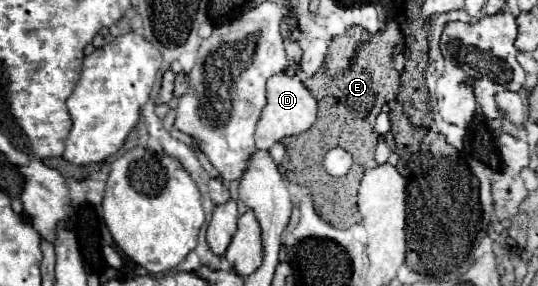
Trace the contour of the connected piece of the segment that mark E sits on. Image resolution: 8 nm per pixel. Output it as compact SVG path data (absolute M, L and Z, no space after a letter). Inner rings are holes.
M389 20L387 28L383 32L377 32L377 34L369 34L363 28L353 26L343 36L333 38L321 70L305 80L305 86L309 88L309 92L315 96L315 100L319 104L317 122L311 130L307 130L299 136L283 138L283 144L287 146L287 156L283 160L283 168L287 172L287 178L291 182L297 182L297 184L309 188L311 200L315 204L315 212L327 224L331 224L335 228L349 228L361 220L359 210L357 210L357 188L359 188L363 172L377 164L375 156L373 156L375 144L377 144L377 134L373 130L375 118L389 100L395 100L397 90L399 90L399 72L393 68L393 56L397 52L403 52L403 34L401 34L395 20ZM335 146L345 148L353 156L353 166L343 178L333 178L323 170L323 158L325 158L327 150L331 150Z

